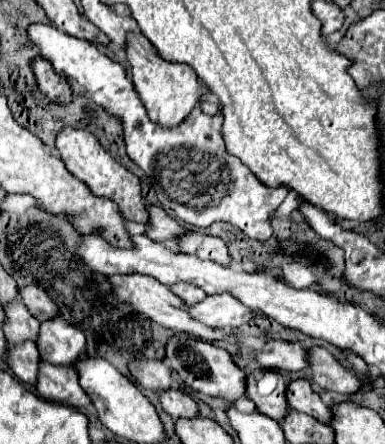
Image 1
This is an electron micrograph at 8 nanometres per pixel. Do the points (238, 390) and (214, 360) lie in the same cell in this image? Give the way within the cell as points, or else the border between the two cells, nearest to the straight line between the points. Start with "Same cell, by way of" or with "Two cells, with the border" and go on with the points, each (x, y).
Same cell, by way of (233, 382)

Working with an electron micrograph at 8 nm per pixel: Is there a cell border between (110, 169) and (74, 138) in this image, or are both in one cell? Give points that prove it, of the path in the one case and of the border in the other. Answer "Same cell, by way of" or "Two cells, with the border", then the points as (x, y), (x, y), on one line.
Same cell, by way of (84, 163)

